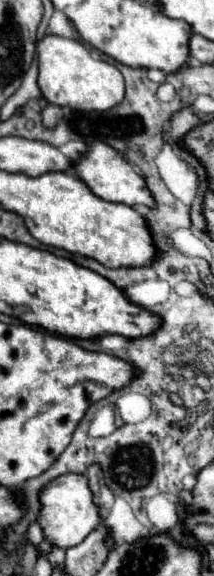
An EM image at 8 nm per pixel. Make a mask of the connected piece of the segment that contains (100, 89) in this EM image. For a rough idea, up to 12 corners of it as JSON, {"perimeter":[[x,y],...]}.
{"perimeter":[[36,42],[38,86],[80,112],[122,102],[124,78],[82,42]]}

